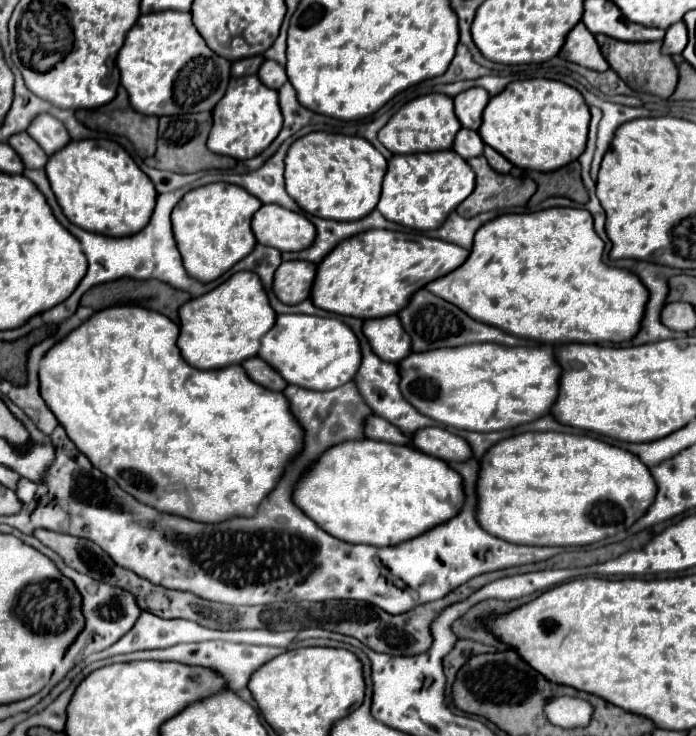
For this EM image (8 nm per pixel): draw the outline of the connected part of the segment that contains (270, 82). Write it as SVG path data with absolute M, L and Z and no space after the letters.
M264 60L262 62L262 66L258 70L258 78L260 78L260 82L264 86L274 88L274 90L278 90L288 80L284 68L278 62L274 62L274 60Z

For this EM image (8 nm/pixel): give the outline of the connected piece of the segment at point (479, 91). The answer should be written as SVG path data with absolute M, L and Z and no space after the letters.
M470 88L466 92L460 92L454 98L454 110L456 110L460 124L468 130L478 130L482 124L482 112L488 100L490 96L484 88Z

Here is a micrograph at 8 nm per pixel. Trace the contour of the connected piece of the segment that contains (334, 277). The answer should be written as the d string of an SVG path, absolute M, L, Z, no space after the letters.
M366 232L362 236L348 238L346 244L338 244L338 248L322 260L310 298L318 308L340 316L354 316L362 320L392 316L408 304L414 290L450 274L464 264L468 256L470 252L456 244L414 232Z

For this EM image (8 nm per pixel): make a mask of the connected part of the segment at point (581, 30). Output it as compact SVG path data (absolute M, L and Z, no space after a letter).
M578 22L568 32L566 42L564 42L564 46L562 46L558 56L568 60L568 62L586 66L590 70L598 70L598 72L608 70L608 64L606 64L604 56L600 54L600 48L598 48L594 36L588 32L588 28L582 22Z

